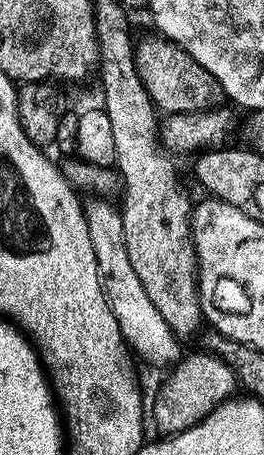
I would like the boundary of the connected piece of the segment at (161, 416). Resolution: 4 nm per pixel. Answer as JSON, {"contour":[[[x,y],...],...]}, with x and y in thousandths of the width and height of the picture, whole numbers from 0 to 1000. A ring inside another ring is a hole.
{"contour":[[[765,778],[769,782],[723,782],[689,796],[667,798],[648,829],[617,844],[602,873],[587,879],[587,932],[617,954],[674,954],[712,949],[739,941],[833,886],[879,877],[894,868],[898,833],[890,818],[837,787]],[[712,787],[712,791],[708,791]]]}

